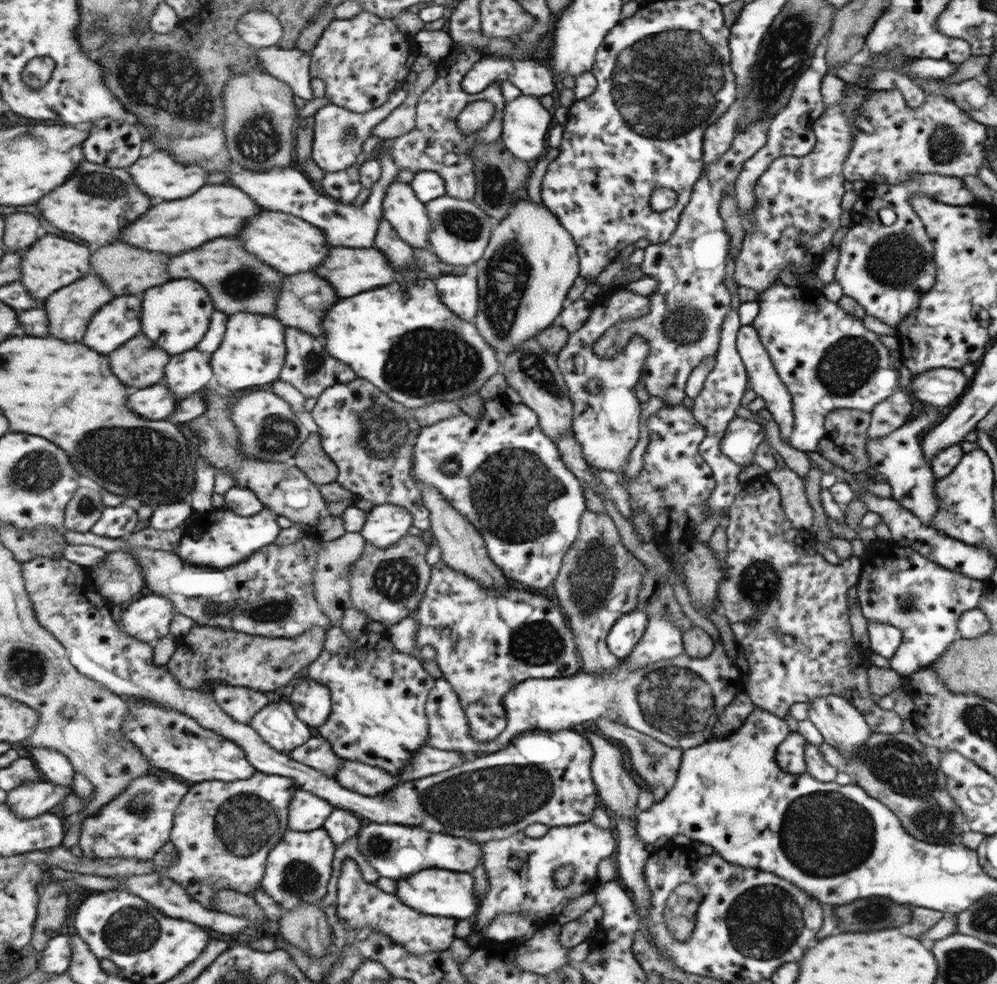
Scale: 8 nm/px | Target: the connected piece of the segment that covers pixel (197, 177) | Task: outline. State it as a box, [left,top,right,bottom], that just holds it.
[128,149,207,200]

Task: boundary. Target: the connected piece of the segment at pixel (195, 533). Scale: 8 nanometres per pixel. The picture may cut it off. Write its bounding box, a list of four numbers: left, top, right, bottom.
[175,507,281,569]

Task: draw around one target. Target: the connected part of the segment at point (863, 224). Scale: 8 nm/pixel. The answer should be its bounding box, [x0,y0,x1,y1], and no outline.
[834,174,973,328]

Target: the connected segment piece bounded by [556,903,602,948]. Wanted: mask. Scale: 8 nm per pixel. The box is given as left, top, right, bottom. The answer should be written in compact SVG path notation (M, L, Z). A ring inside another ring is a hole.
M595 903L587 912L581 914L579 918L560 925L556 941L563 948L574 947L587 939L589 934L595 930L601 915L601 907Z

